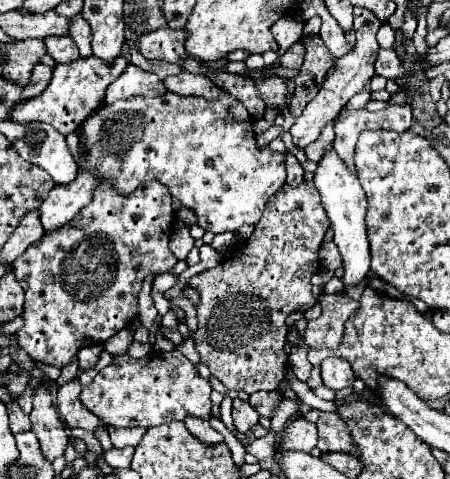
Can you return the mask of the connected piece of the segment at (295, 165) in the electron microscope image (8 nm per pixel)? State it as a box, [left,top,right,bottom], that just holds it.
[286,153,304,187]

